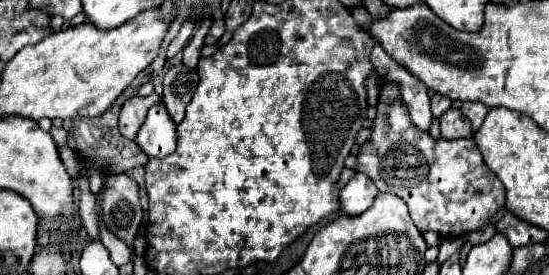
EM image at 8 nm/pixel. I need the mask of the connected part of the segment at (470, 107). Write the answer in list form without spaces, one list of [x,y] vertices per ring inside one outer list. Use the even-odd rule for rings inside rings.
[[[463,102],[461,112],[471,120],[471,130],[477,132],[479,126],[483,124],[483,120],[485,120],[485,114],[489,112],[489,108],[483,106],[481,102]]]

